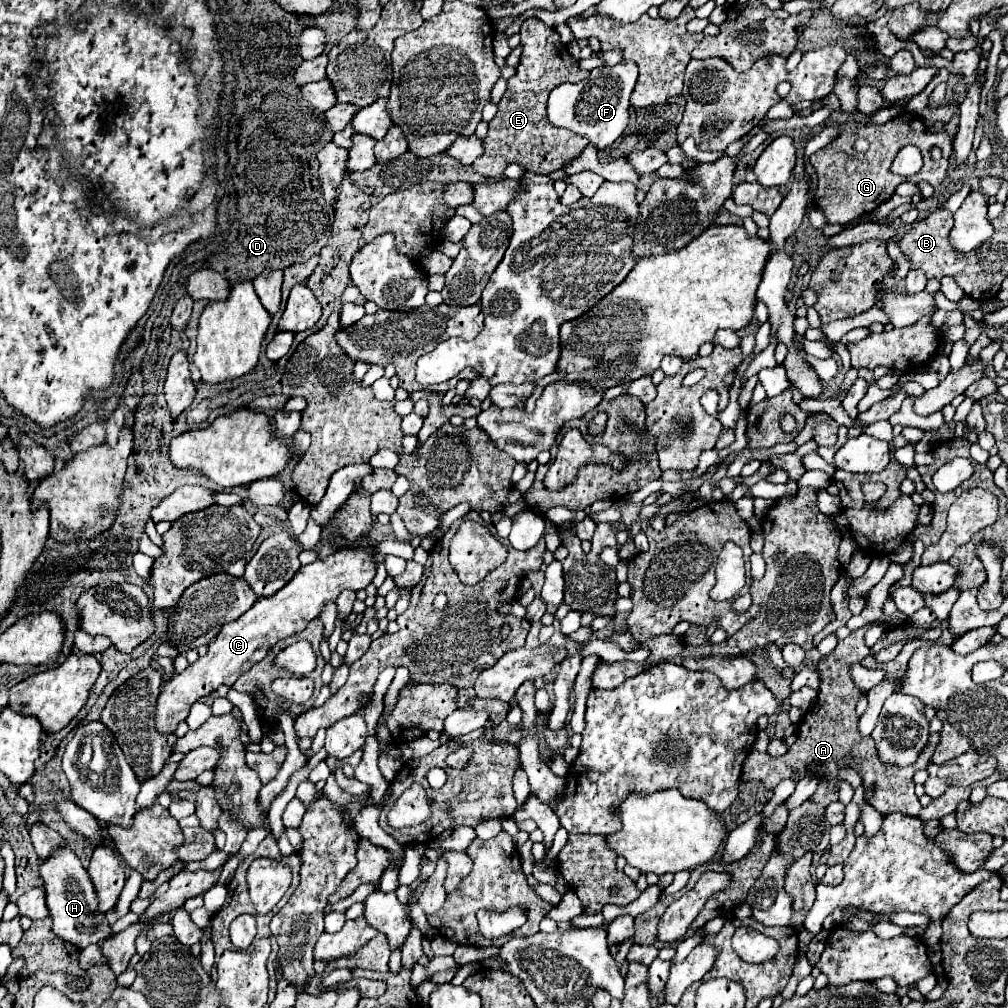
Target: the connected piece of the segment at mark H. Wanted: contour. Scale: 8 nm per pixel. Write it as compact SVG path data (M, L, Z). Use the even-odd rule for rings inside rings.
M61 845L51 851L51 855L39 865L39 877L45 883L47 907L57 937L73 943L75 947L87 947L89 943L101 943L111 935L111 927L105 923L105 915L97 913L95 891L91 887L87 869L81 865L79 857L69 849L69 845Z

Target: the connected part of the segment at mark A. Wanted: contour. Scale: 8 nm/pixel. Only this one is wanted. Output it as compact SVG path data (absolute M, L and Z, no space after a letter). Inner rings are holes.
M871 621L865 627L851 631L853 639L845 637L843 641L837 643L837 647L827 657L823 657L817 663L817 671L819 671L819 677L821 677L819 697L817 697L817 703L803 715L801 723L799 723L799 737L791 745L791 749L781 757L771 757L769 753L751 751L745 759L745 763L743 763L741 779L759 779L759 781L763 781L763 785L767 789L775 789L783 779L789 779L793 775L797 775L799 779L817 777L819 785L817 785L817 791L811 795L809 801L827 807L829 803L839 799L839 781L841 781L839 769L851 767L861 775L865 791L873 789L873 795L867 801L877 811L881 811L883 815L893 813L893 811L907 813L907 815L919 815L921 803L919 803L915 789L913 789L913 785L915 785L913 773L927 767L927 763L931 761L931 755L937 747L939 735L929 737L927 745L923 747L925 751L919 753L917 761L911 767L897 767L893 763L881 761L873 737L863 737L863 735L859 735L859 729L857 729L859 721L855 717L855 705L865 695L865 691L859 689L853 683L849 669L851 669L851 665L861 663L869 655L869 649L863 643L863 635L865 635L867 627L871 627L875 623L881 623L881 621ZM845 651L849 653L849 657L843 657Z

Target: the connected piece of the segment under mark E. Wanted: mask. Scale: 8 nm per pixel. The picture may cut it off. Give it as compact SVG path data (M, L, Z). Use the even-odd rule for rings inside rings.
M529 17L521 25L521 61L515 75L507 81L507 91L499 101L497 115L489 123L489 135L483 139L483 155L475 159L473 169L489 179L501 179L503 171L509 163L517 163L527 171L535 173L551 173L561 169L573 157L577 157L589 143L587 139L563 131L559 127L551 127L547 119L547 95L559 83L565 81L581 81L587 77L587 71L581 71L577 59L569 55L565 45L559 39L559 33L547 27L537 17Z

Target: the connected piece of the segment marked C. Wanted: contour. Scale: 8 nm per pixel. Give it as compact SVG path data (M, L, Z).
M369 545L357 549L339 549L325 561L315 561L301 567L295 577L275 595L259 597L251 611L247 611L247 615L241 615L237 621L223 625L219 635L209 643L209 651L205 657L199 657L185 671L175 673L169 681L165 681L163 691L157 699L155 715L159 731L173 733L177 729L177 723L187 717L191 703L195 703L203 695L209 695L221 683L231 687L237 677L241 677L249 667L261 661L277 641L301 633L305 625L319 615L325 601L337 599L337 595L345 589L365 589L375 577L375 569L377 563Z

